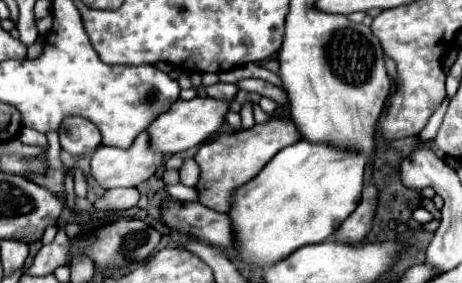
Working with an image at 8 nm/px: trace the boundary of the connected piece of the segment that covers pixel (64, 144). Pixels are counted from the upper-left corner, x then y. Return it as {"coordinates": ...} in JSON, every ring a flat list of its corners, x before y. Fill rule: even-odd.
{"coordinates":[[65,117,59,127,61,149,79,157,83,153,93,153,101,145,101,131,83,117]]}

